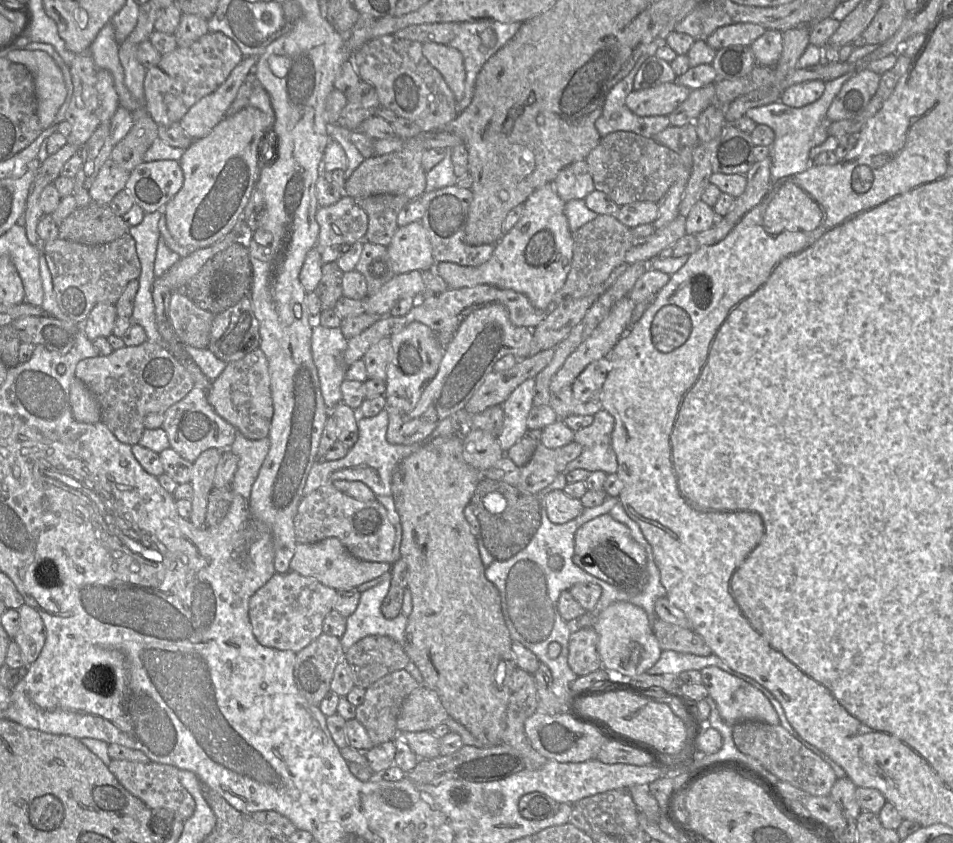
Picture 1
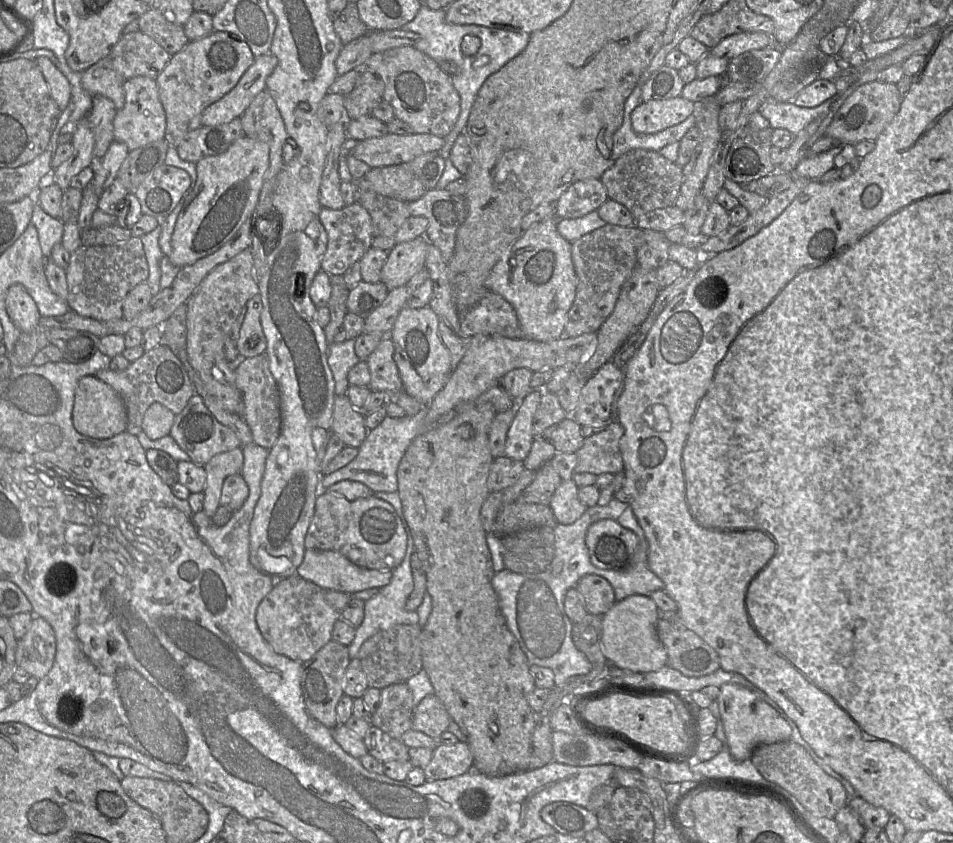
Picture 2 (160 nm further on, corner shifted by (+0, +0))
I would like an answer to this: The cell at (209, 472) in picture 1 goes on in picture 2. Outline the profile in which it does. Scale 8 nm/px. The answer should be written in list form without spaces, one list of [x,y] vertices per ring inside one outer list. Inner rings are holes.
[[[242,447],[220,453],[205,464],[206,486],[203,491],[203,512],[212,517],[221,505],[220,498],[224,480],[234,474],[241,474],[244,456]]]

